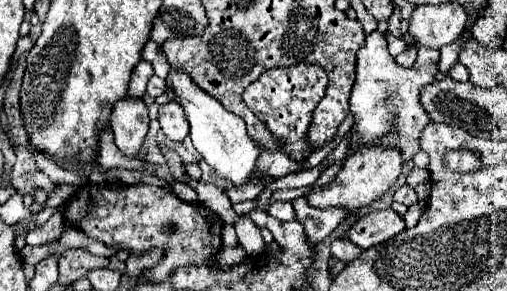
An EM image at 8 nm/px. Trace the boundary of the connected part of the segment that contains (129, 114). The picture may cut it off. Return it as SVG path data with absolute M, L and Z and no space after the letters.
M135 97L117 101L111 111L109 125L113 129L115 145L119 147L119 151L135 157L149 131L149 115L145 103Z

